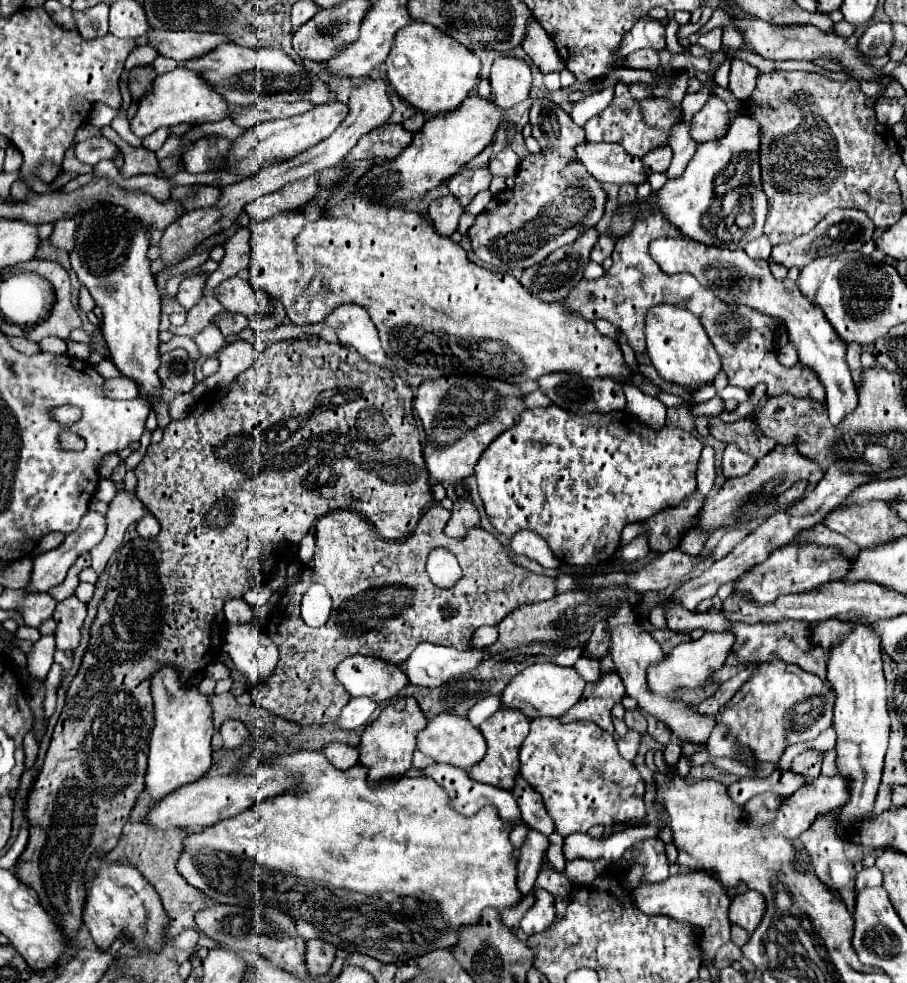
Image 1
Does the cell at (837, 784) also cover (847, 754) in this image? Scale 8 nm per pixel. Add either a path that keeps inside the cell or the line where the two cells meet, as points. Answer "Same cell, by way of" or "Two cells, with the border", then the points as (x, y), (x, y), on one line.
Two cells, with the border (838, 815), (838, 813), (846, 806), (846, 803), (850, 801), (849, 779), (843, 773), (839, 772)

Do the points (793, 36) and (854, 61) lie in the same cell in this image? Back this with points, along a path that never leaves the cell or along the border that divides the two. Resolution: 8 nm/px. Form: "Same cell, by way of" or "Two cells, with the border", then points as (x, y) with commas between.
Same cell, by way of (825, 43)

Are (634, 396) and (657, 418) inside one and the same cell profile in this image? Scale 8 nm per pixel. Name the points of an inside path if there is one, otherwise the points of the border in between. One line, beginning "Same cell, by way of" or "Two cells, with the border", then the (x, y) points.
Same cell, by way of (657, 416)

